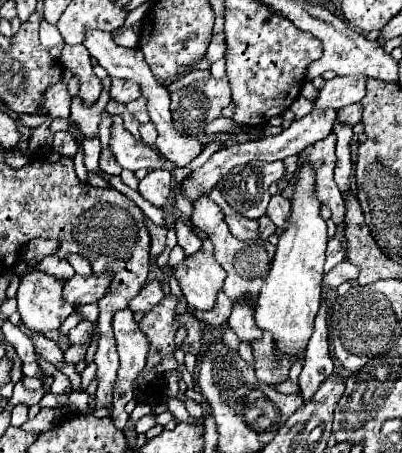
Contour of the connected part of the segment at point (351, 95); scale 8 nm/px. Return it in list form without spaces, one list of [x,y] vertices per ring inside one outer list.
[[[336,76],[324,84],[316,108],[344,108],[360,102],[366,94],[366,76]]]

